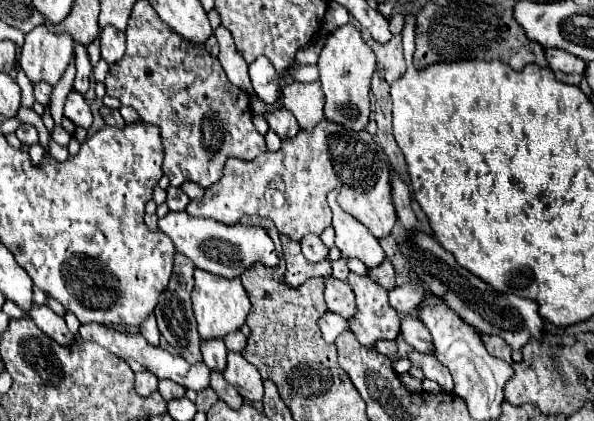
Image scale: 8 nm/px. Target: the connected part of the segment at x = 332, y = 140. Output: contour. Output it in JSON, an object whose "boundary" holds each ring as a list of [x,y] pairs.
{"boundary":[[[327,119],[313,131],[299,131],[293,139],[285,139],[279,151],[265,151],[253,161],[227,159],[219,183],[205,189],[205,195],[193,199],[185,211],[193,217],[207,217],[227,225],[255,213],[269,217],[279,233],[299,241],[309,233],[321,235],[325,227],[331,226],[327,193],[333,189],[339,191],[339,205],[377,239],[391,233],[397,215],[391,203],[387,155],[367,131],[355,133]]]}

